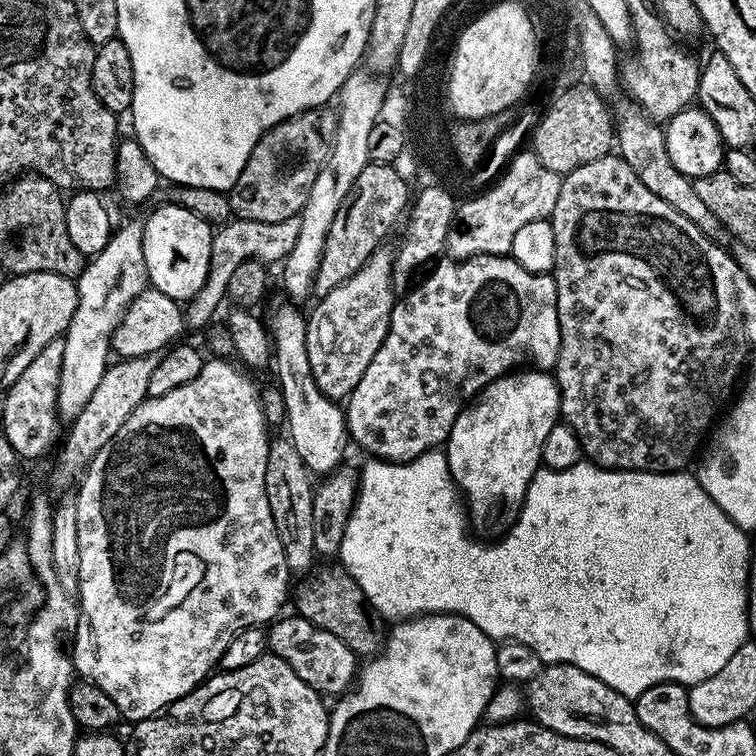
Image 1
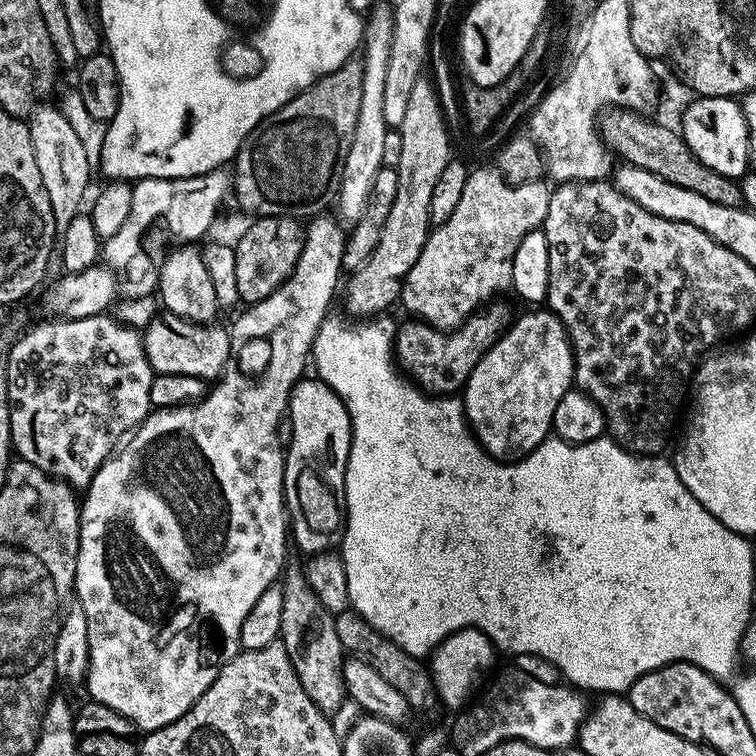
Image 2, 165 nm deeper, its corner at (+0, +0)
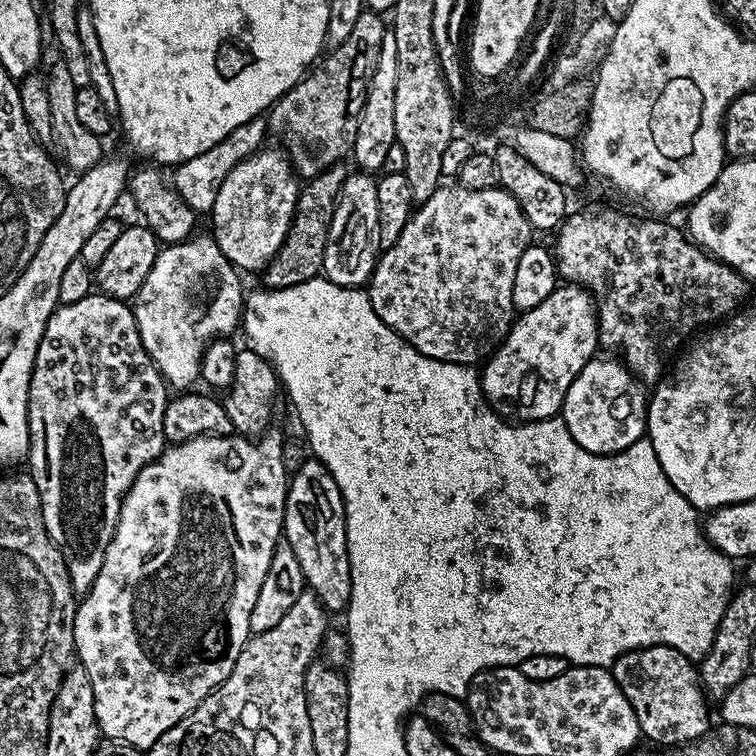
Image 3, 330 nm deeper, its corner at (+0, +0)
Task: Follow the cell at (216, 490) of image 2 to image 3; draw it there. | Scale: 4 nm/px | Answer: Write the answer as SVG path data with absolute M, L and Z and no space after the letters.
M269 430L259 438L241 434L190 437L179 444L165 447L158 459L151 460L136 475L120 507L118 526L106 550L106 558L102 558L102 570L98 570L98 578L94 578L90 590L83 593L77 603L74 618L74 656L79 667L86 670L90 686L94 686L96 725L107 739L121 740L135 748L152 748L154 742L166 734L166 730L189 716L227 678L230 670L234 670L238 654L242 654L248 637L253 635L250 630L250 610L254 610L254 602L258 602L262 578L266 578L266 570L270 570L270 558L274 558L276 545L282 540L289 479L290 468L284 465L284 436L275 430Z

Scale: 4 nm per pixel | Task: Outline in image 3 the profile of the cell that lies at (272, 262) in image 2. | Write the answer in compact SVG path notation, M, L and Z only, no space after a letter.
M345 163L332 164L322 174L311 177L300 189L296 212L292 217L290 230L284 244L276 251L275 257L263 269L263 287L286 289L315 279L322 271L326 238L329 237L330 222L333 221L337 198L348 175Z

